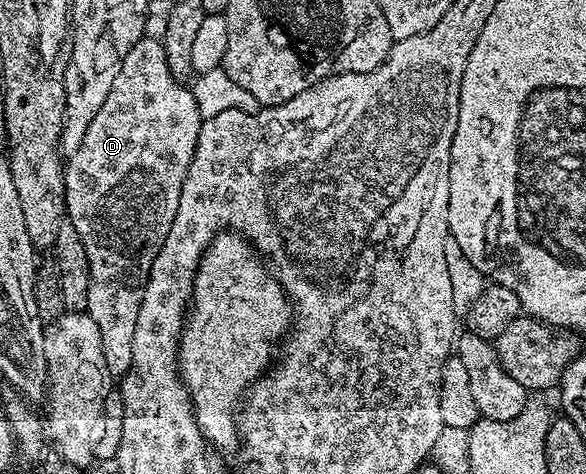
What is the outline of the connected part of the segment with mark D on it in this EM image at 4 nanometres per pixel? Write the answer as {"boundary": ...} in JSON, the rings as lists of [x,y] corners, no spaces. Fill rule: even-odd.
{"boundary":[[[144,35],[142,40],[125,54],[125,62],[121,62],[121,70],[113,81],[101,110],[90,124],[85,133],[81,146],[66,161],[63,170],[65,182],[65,202],[67,203],[66,219],[73,226],[77,226],[77,234],[81,234],[81,242],[85,242],[85,254],[89,254],[89,298],[87,299],[87,313],[97,322],[97,331],[101,334],[101,350],[105,353],[105,366],[112,378],[122,378],[133,362],[133,333],[137,330],[137,310],[141,310],[141,298],[145,294],[145,286],[149,282],[149,270],[153,270],[153,260],[157,258],[157,250],[165,242],[165,234],[169,234],[169,226],[173,226],[173,218],[177,214],[177,202],[181,202],[181,186],[185,182],[185,174],[189,174],[189,166],[193,162],[193,154],[197,150],[197,136],[201,134],[203,125],[201,111],[197,108],[192,89],[186,83],[173,78],[169,70],[169,62],[165,62],[165,50],[162,39]]]}

